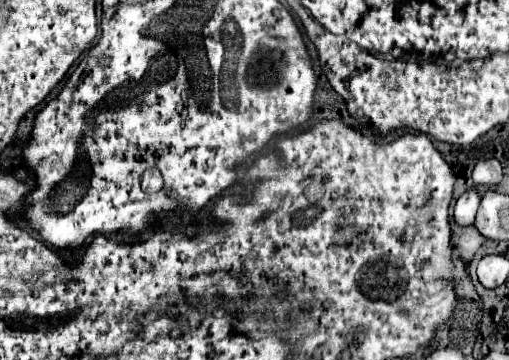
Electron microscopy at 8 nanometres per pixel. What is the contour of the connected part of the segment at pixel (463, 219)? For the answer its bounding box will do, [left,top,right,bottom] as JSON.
[454,188,480,226]

